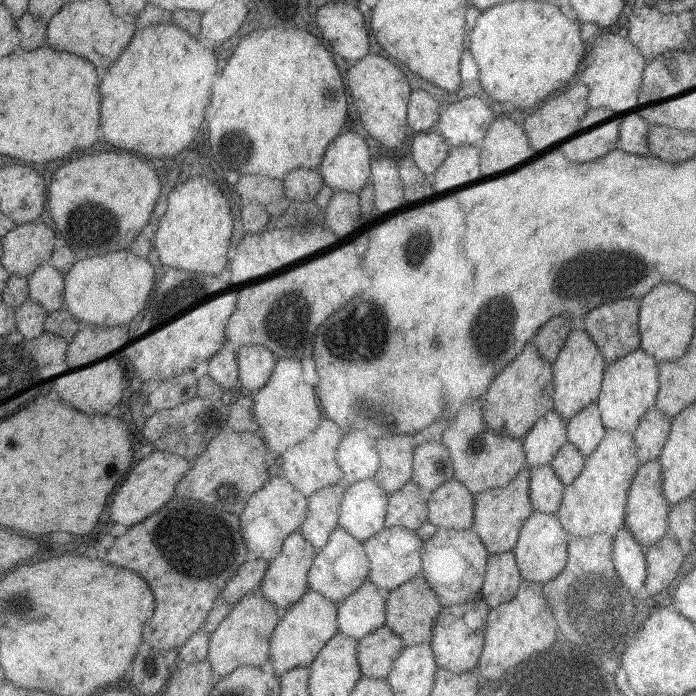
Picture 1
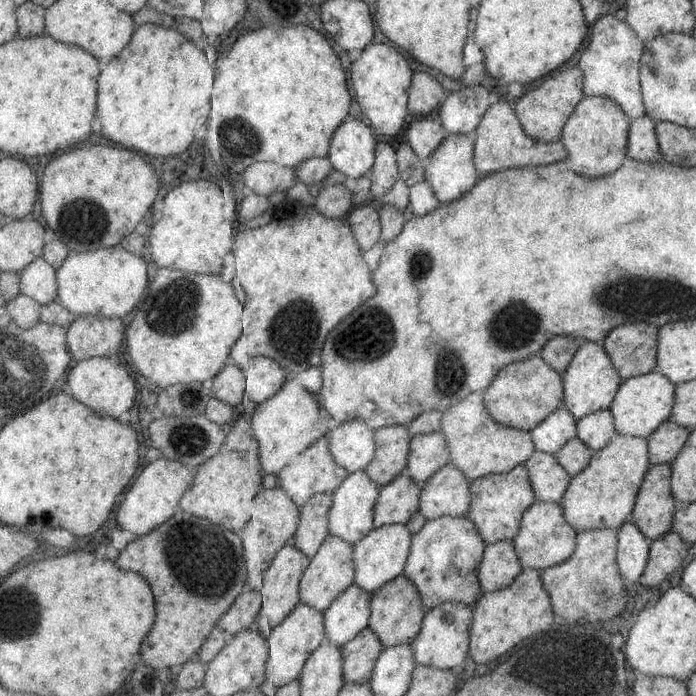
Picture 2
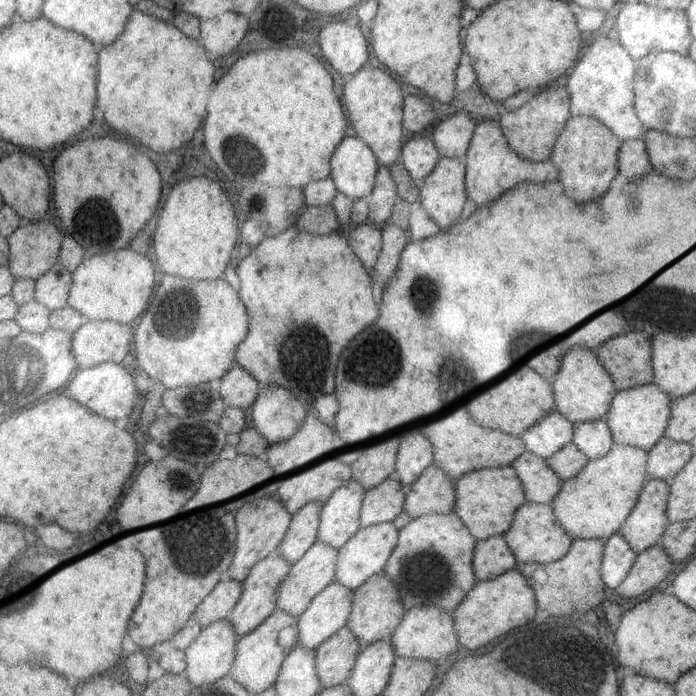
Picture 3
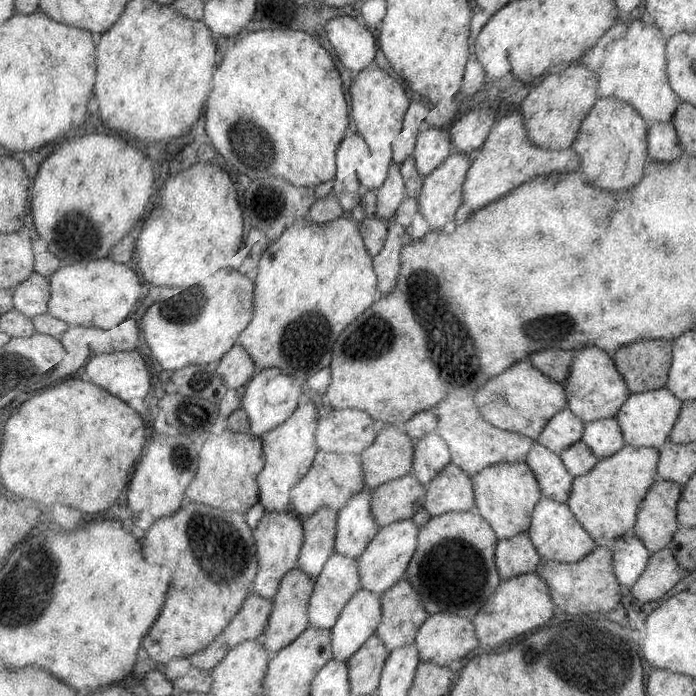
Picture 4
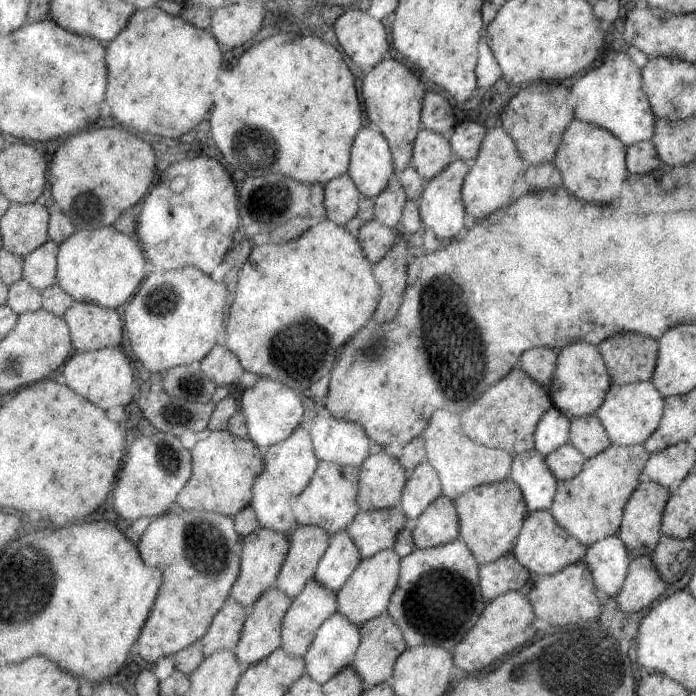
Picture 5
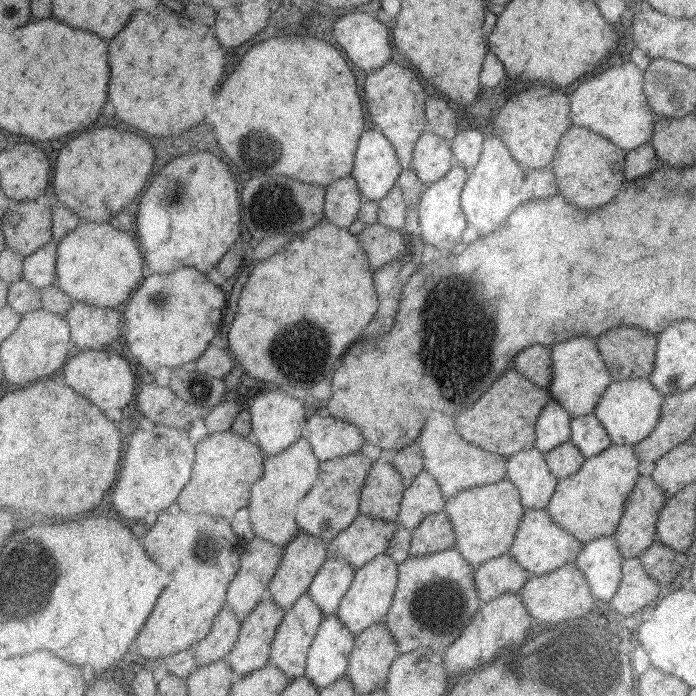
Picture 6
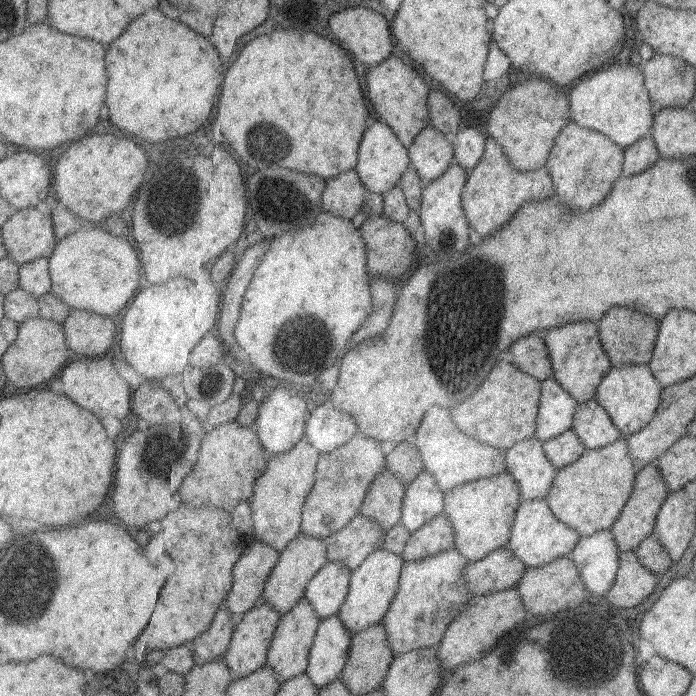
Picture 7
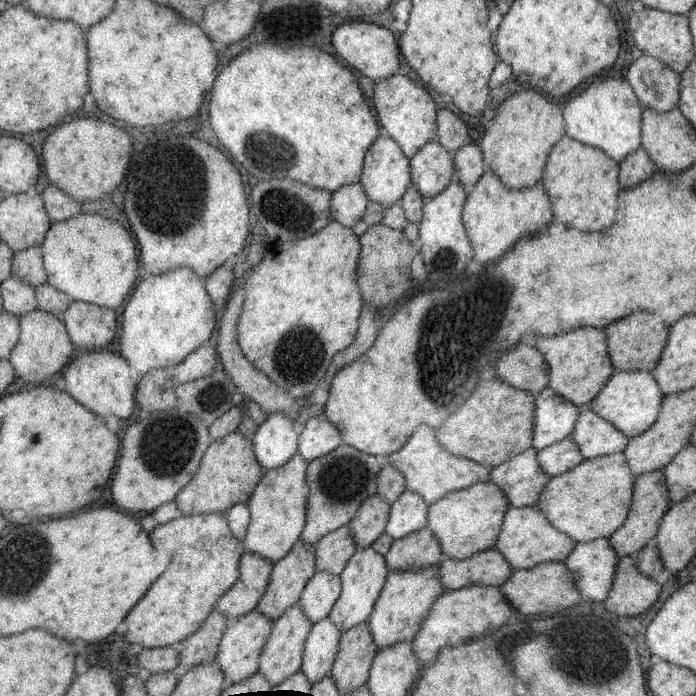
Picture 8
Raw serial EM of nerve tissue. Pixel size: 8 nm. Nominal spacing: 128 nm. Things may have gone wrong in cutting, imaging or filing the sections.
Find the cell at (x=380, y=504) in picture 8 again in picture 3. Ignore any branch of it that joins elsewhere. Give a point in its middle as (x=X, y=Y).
(x=379, y=463)

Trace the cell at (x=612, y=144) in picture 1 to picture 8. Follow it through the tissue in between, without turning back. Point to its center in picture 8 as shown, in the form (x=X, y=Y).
(x=581, y=182)

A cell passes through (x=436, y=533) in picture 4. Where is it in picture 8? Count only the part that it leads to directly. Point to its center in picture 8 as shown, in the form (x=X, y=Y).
(x=400, y=612)

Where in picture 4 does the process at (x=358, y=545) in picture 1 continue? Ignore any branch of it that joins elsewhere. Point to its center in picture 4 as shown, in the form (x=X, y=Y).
(x=340, y=582)

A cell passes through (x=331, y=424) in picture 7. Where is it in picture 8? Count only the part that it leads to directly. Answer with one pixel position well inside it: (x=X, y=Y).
(x=320, y=438)

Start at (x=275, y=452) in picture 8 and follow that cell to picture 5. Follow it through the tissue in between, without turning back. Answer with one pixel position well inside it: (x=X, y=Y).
(x=274, y=410)

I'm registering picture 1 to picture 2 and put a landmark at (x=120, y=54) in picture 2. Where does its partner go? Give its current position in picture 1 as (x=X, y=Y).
(x=123, y=58)

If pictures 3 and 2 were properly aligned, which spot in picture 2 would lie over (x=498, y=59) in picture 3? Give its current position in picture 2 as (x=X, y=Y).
(x=509, y=41)

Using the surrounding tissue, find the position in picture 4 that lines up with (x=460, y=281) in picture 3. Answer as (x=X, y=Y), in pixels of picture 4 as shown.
(x=452, y=269)

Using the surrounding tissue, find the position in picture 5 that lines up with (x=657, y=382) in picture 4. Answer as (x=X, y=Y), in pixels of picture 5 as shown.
(x=644, y=378)

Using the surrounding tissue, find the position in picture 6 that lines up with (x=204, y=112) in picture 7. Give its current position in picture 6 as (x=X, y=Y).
(x=206, y=103)

